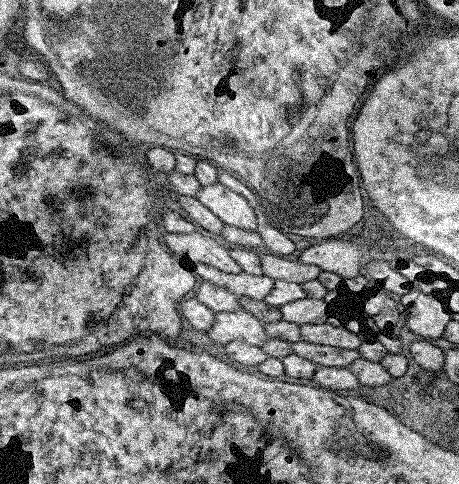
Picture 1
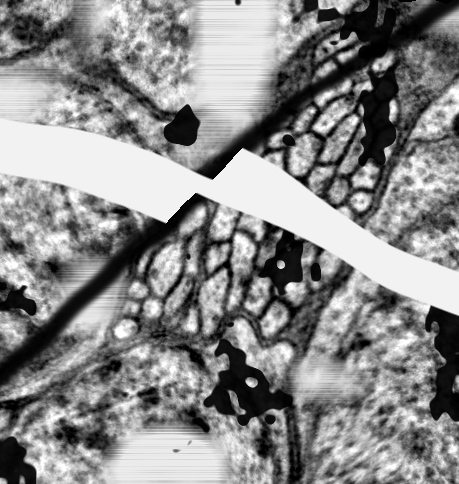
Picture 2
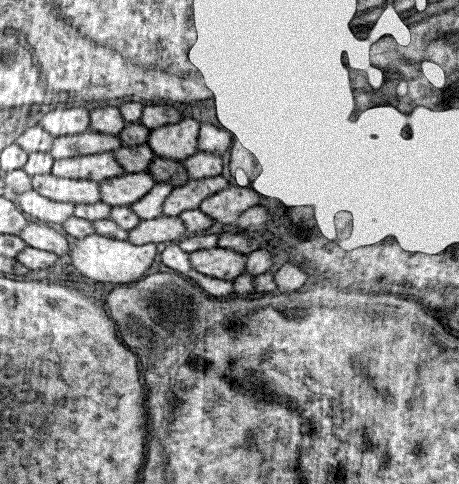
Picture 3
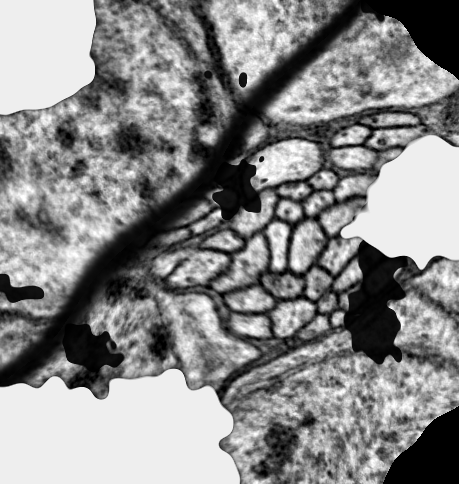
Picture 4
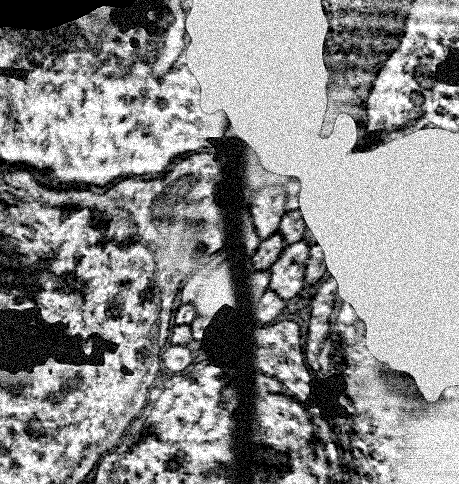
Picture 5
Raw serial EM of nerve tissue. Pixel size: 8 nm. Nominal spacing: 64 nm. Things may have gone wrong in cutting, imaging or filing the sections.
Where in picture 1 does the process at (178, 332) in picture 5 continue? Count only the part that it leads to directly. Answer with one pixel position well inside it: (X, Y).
(184, 164)

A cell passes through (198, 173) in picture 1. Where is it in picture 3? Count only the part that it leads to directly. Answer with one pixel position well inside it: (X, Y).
(243, 284)

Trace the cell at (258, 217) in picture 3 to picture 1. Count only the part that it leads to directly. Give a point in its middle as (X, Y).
(173, 223)

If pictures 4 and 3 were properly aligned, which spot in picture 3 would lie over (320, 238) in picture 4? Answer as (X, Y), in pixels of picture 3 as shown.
(106, 186)

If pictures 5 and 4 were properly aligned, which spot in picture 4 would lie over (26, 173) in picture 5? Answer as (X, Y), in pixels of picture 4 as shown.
(205, 32)

